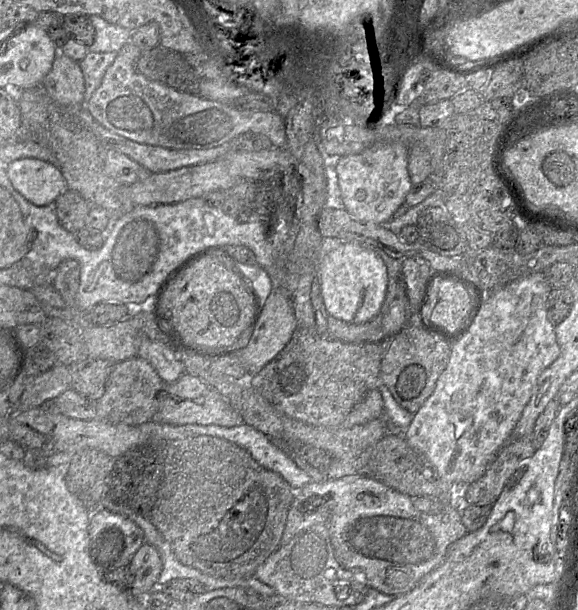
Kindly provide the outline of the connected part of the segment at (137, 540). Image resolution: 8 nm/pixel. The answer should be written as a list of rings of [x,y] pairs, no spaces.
[[[107,509],[91,513],[89,538],[91,558],[102,572],[129,566],[135,553],[145,543],[144,533],[137,524]]]

